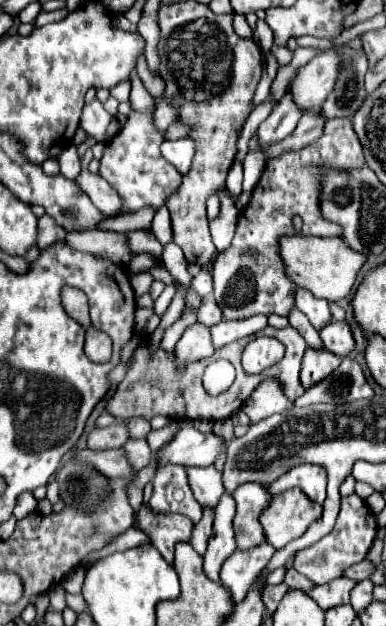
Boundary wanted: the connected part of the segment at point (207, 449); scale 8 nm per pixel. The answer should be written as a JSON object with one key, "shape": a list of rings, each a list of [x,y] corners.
{"shape":[[[190,420],[178,422],[180,430],[176,438],[162,448],[156,458],[158,464],[178,464],[178,466],[212,466],[220,454],[226,452],[228,442],[214,434],[198,432]]]}

